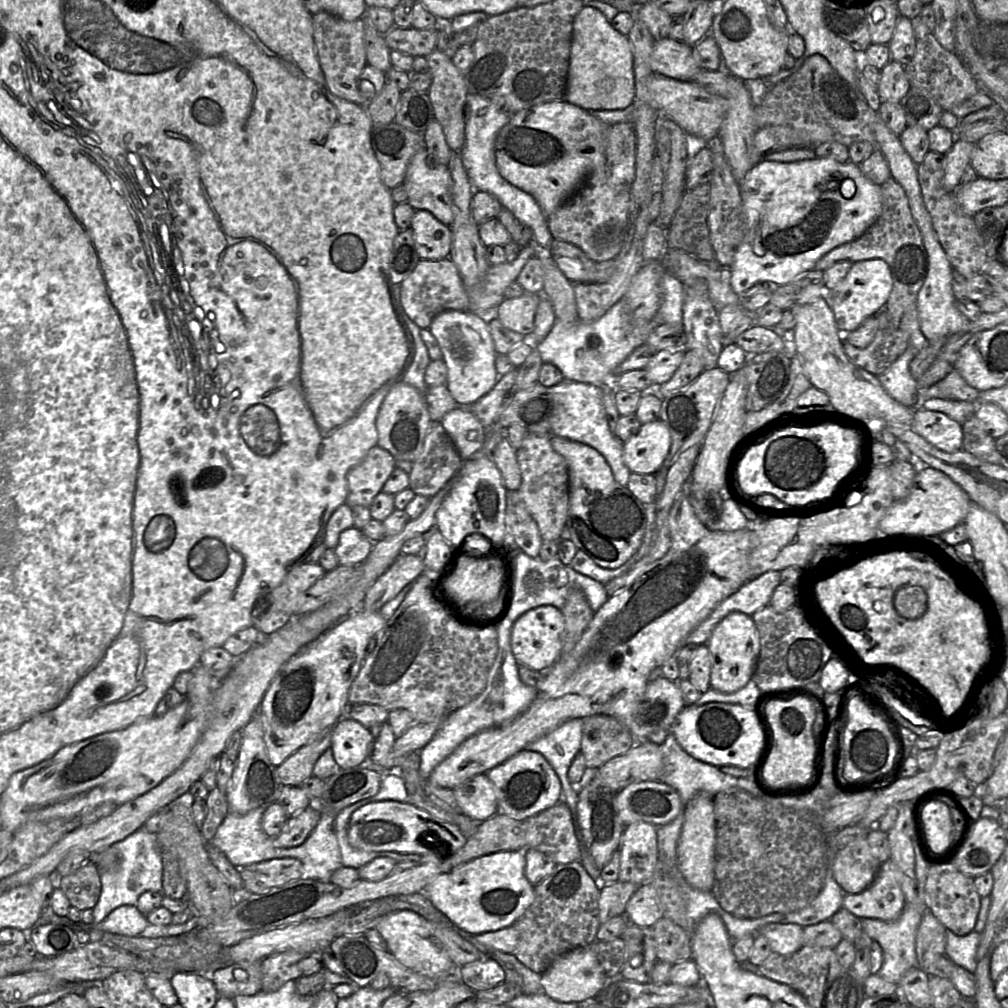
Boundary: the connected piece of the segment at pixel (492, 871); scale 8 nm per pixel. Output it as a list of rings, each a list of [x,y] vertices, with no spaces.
[[[501,851],[461,864],[432,880],[423,893],[431,903],[458,928],[469,935],[479,935],[512,926],[534,901],[534,888],[525,876],[524,851]]]

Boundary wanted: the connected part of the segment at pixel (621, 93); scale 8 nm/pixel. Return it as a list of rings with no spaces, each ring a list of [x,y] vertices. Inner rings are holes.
[[[584,6],[575,16],[564,100],[584,110],[623,110],[635,100],[632,45],[596,8]]]

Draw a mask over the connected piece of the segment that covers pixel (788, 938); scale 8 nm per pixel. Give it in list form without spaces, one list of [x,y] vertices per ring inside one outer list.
[[[770,923],[763,926],[759,933],[764,936],[773,953],[790,954],[804,946],[803,927],[798,924]]]

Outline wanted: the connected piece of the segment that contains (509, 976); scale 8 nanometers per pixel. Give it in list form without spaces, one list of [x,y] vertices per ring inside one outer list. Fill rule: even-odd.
[[[474,937],[468,940],[488,958],[495,960],[503,969],[505,982],[516,985],[524,995],[542,993],[541,975],[523,965],[515,956],[478,944]]]

